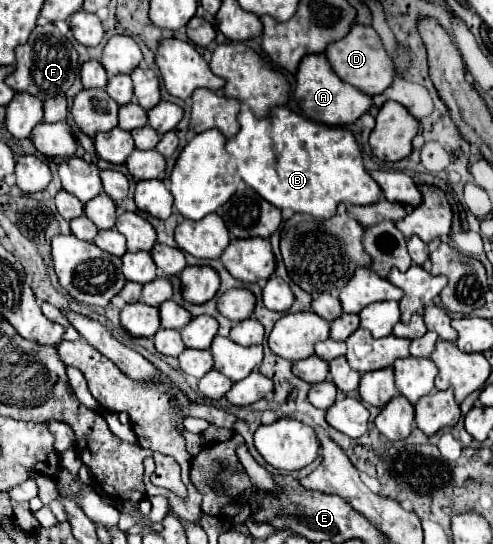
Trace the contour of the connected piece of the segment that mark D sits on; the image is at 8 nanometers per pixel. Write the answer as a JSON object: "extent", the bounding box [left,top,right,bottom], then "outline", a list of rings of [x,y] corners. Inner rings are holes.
{"extent":[326,24,396,96],"outline":[[[354,24],[350,34],[334,44],[330,44],[326,48],[326,56],[334,68],[334,72],[348,84],[360,88],[362,92],[374,96],[374,94],[382,94],[396,76],[396,68],[392,58],[388,56],[388,52],[382,46],[380,36],[376,34],[376,30],[372,26],[362,26],[362,24]]]}

